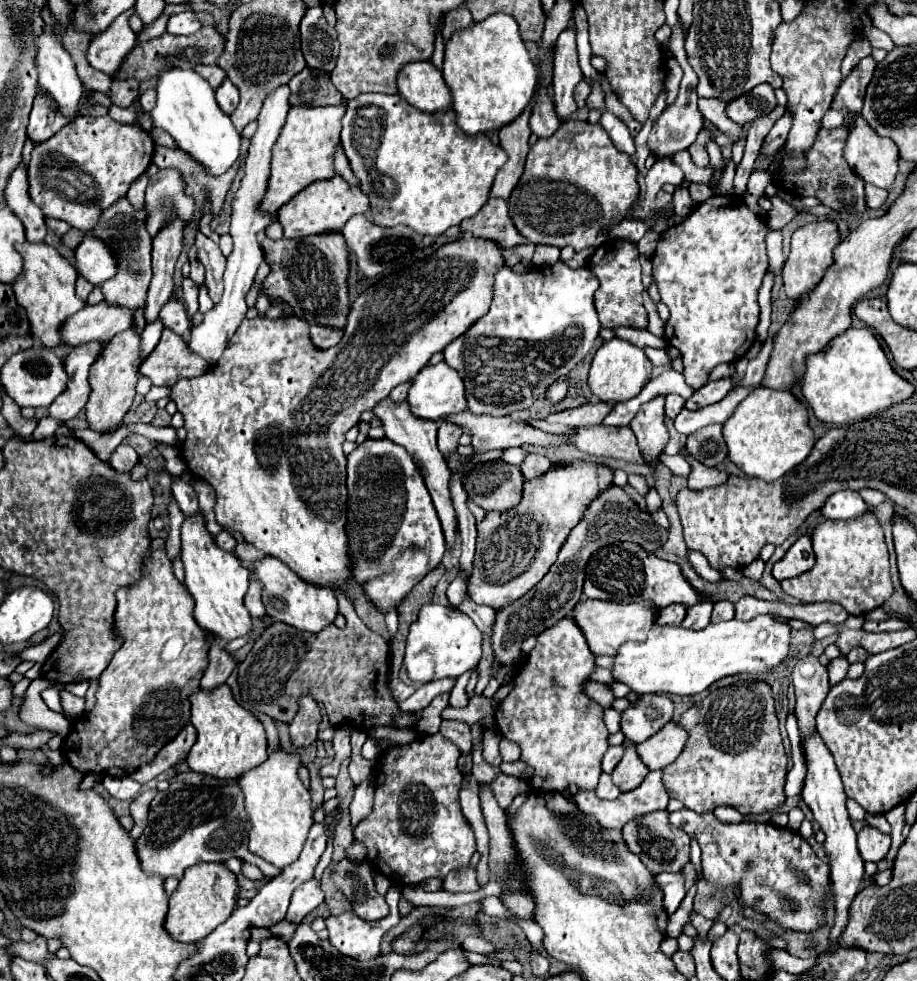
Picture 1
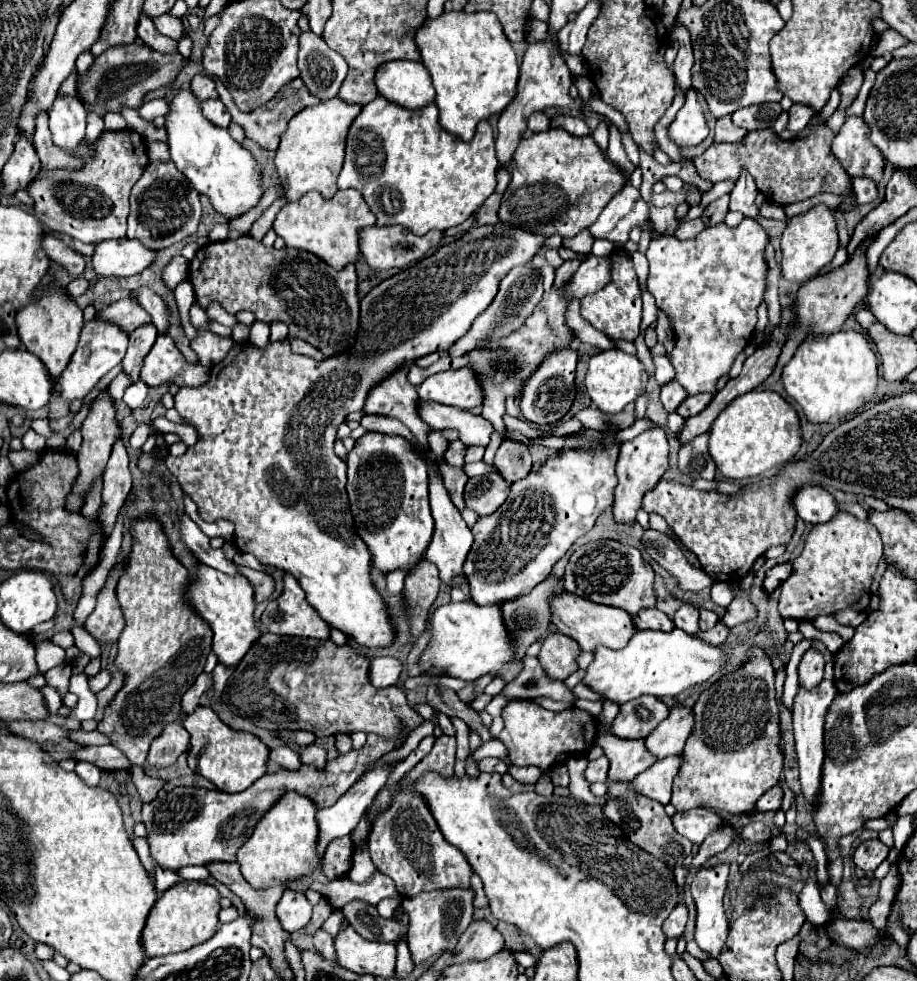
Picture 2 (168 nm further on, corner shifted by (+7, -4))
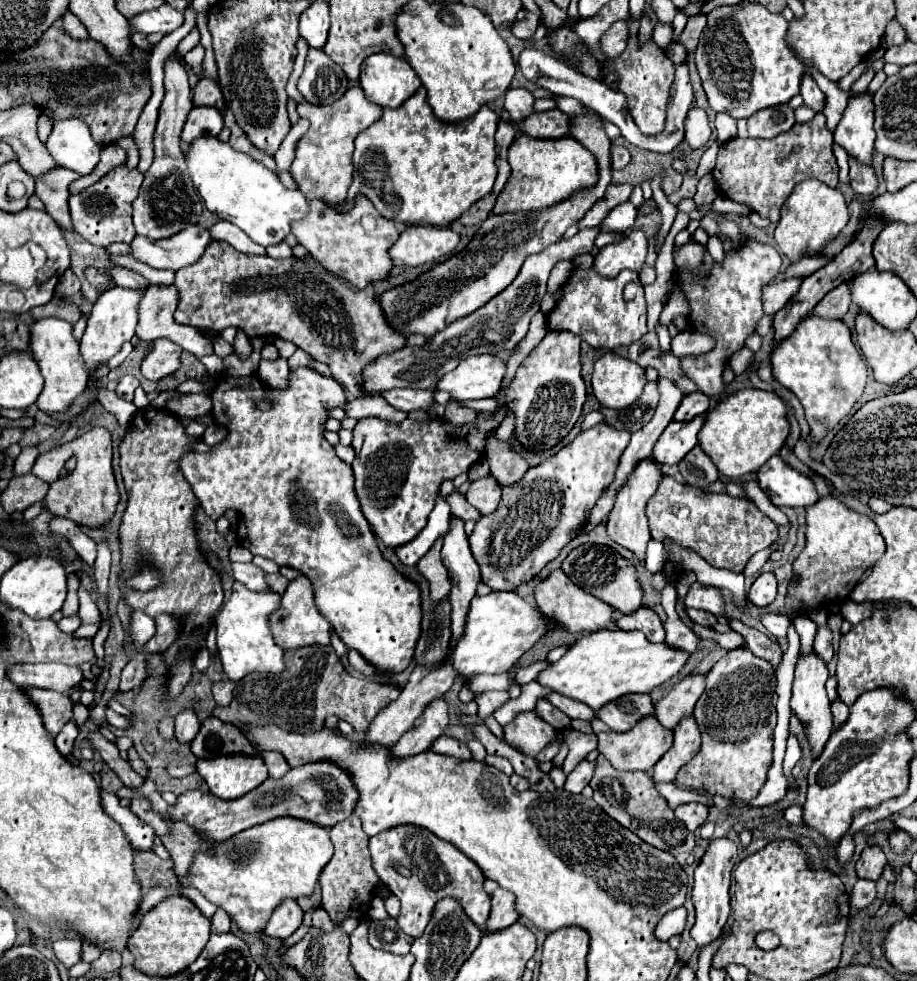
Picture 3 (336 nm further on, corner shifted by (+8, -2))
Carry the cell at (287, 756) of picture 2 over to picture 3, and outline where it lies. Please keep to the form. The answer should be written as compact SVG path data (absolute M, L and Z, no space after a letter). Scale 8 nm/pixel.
M276 751L262 753L262 759L264 759L264 763L268 767L268 773L270 773L272 779L280 779L280 777L284 777L290 771L286 759L280 753L276 753Z

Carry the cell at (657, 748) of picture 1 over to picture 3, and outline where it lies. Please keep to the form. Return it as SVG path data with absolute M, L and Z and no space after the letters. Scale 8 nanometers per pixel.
M702 673L686 675L668 691L668 695L664 695L658 703L654 703L656 719L664 727L674 729L684 715L692 715L694 703L704 693L704 687L706 687L706 675Z

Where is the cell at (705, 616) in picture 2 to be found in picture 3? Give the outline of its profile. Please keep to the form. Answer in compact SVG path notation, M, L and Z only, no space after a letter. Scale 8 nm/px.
M686 609L688 617L698 623L698 625L704 625L704 627L712 627L718 623L718 619L714 615L710 615L708 611L700 611L700 609Z

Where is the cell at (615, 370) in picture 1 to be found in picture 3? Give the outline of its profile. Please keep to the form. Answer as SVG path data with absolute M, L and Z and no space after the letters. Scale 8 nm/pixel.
M612 351L604 353L592 373L592 389L602 407L624 409L632 405L646 385L644 369Z

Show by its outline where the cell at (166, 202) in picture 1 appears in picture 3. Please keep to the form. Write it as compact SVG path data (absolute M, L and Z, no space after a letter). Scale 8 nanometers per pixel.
M178 55L166 59L166 77L164 77L164 101L160 105L160 117L154 133L154 163L144 175L144 183L138 199L134 201L134 227L138 235L150 239L166 239L180 233L186 225L196 223L202 213L202 199L192 185L188 167L184 163L184 153L180 149L180 131L186 123L188 111L194 107L190 97L188 75L180 65Z

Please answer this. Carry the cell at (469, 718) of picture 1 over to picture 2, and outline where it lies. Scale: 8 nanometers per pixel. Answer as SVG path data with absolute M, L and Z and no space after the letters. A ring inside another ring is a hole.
M265 631L259 641L253 643L249 655L241 659L241 665L235 667L223 689L223 701L235 715L247 717L263 729L305 729L317 737L365 731L389 737L397 747L423 723L423 717L407 703L407 693L401 687L377 689L371 683L371 659L349 643L335 645L327 639L313 645L313 653L315 655L311 655L311 639L289 637L285 647L285 637ZM293 673L303 675L297 685L287 681Z

